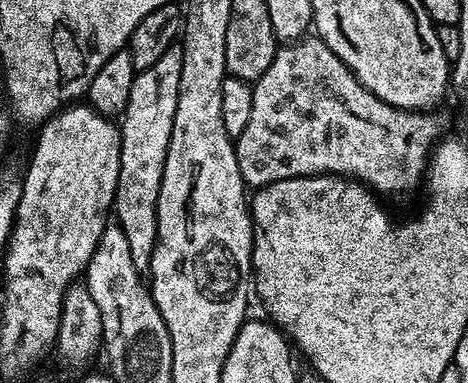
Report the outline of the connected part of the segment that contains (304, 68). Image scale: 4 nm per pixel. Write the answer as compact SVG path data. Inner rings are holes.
M307 34L300 40L287 43L275 51L272 58L272 66L264 70L260 79L253 81L252 87L252 118L248 118L248 126L244 126L244 134L240 134L234 140L234 149L236 150L236 162L240 166L242 181L251 189L257 190L263 188L265 184L280 182L281 180L291 180L297 176L340 176L358 181L359 184L369 186L375 193L382 192L410 192L414 187L423 183L430 159L430 153L434 150L434 145L439 139L438 120L429 111L409 112L403 108L393 108L391 104L386 104L380 98L376 98L370 91L360 83L354 75L328 50L328 46L321 40L317 34Z

